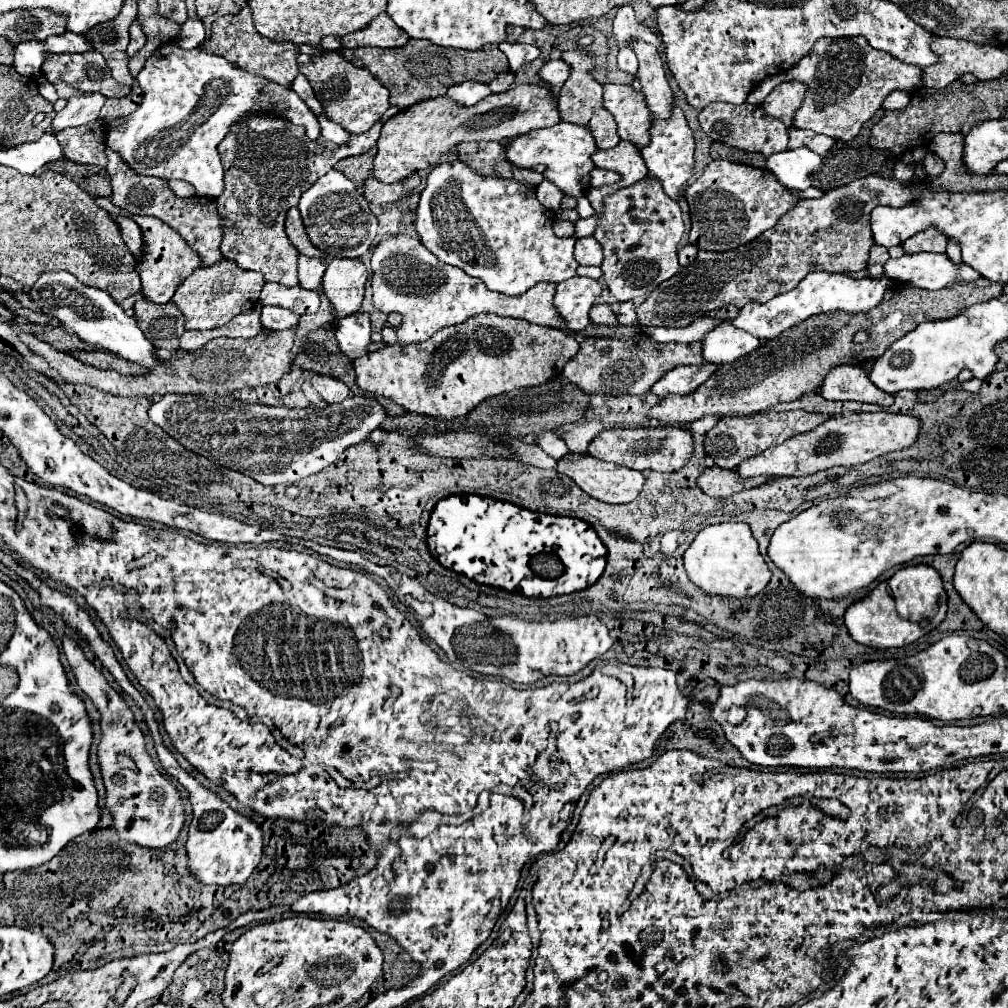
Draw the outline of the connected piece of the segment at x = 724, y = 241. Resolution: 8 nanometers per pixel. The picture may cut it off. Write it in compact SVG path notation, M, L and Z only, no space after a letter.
M726 159L710 161L702 175L684 189L684 197L692 219L690 243L706 251L728 251L756 239L766 229L774 227L778 219L798 203L792 191L782 187L770 171Z

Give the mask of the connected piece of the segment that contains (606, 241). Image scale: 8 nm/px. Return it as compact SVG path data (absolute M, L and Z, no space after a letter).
M646 177L606 195L594 237L604 251L600 267L610 293L620 303L632 301L636 297L648 297L662 281L670 279L680 267L676 251L682 233L680 205L664 193L660 181Z

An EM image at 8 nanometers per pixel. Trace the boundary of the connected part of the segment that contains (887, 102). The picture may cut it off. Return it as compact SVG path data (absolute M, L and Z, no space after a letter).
M892 91L890 97L884 99L882 107L884 109L904 109L908 105L908 101L910 101L910 95L906 91Z

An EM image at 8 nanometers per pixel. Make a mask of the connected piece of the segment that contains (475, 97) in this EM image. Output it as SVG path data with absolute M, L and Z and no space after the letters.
M466 81L460 85L454 85L448 89L448 97L452 97L454 101L470 107L476 105L478 101L482 101L486 95L490 95L490 87L476 83L476 81Z

